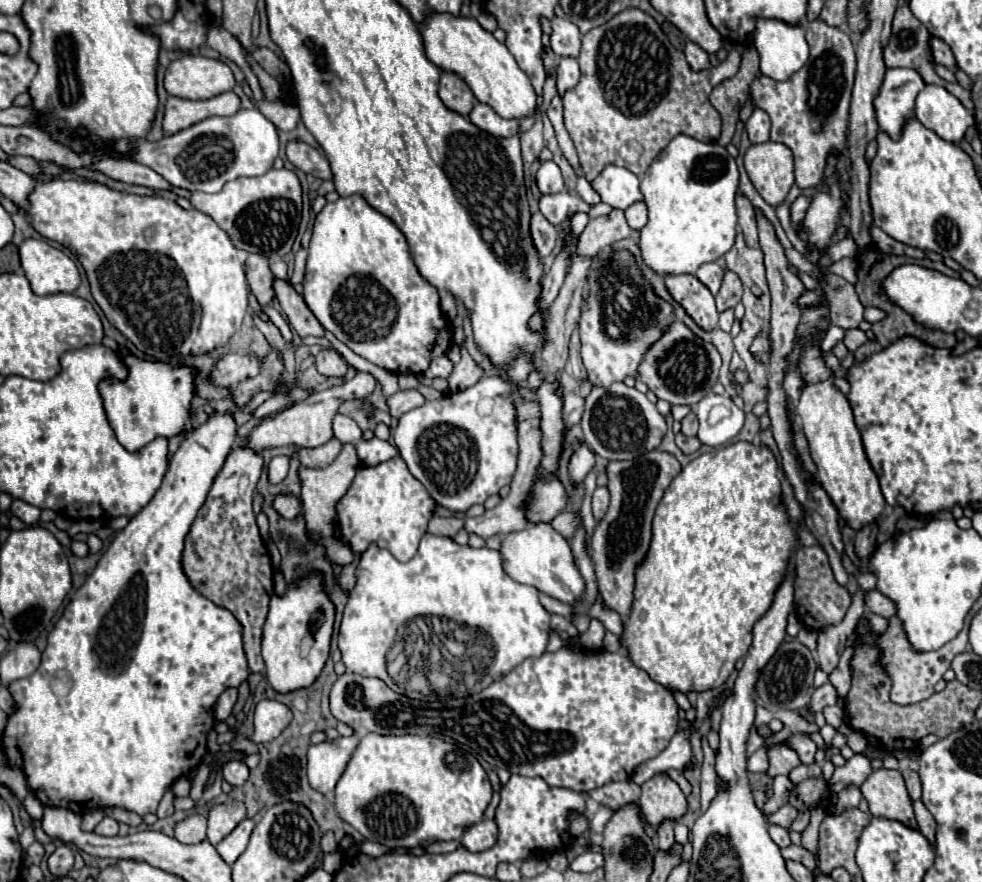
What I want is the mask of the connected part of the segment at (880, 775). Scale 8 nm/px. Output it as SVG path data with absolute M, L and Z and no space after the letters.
M882 767L868 775L860 791L866 797L870 805L870 813L874 817L894 819L894 821L904 823L910 829L918 829L918 823L914 819L912 801L908 797L900 771L890 771Z

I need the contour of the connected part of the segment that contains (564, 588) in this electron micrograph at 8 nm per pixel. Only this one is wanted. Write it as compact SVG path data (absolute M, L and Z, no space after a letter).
M538 523L524 531L506 535L500 553L504 555L504 567L508 575L512 575L520 583L536 587L538 591L554 599L560 599L566 605L576 605L586 589L584 577L576 567L576 559L568 541L560 533L556 533L548 523Z

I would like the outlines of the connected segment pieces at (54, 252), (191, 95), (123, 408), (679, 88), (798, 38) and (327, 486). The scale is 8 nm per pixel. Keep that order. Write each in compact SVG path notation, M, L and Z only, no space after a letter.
M26 239L20 245L20 259L24 275L36 295L74 293L80 285L76 263L46 241Z
M182 55L180 59L174 59L164 75L164 89L168 91L168 95L182 99L210 99L216 97L218 93L232 91L234 85L236 81L228 65L202 55Z
M124 351L124 365L128 367L126 381L104 381L100 393L116 431L118 441L128 451L140 451L156 437L174 437L190 429L190 399L194 395L194 371L190 367L178 367L172 361L140 361Z
M624 9L616 13L606 25L590 29L582 37L582 49L578 55L582 77L574 89L562 95L564 101L564 125L574 141L580 167L588 181L592 181L606 165L626 167L636 175L646 173L654 157L676 135L688 135L698 141L714 143L720 137L720 113L710 105L708 93L728 77L734 77L740 67L744 49L738 45L728 53L726 61L706 71L692 71L682 51L676 51L660 25L642 9Z
M760 19L752 33L752 45L760 55L760 71L776 81L786 81L808 61L808 43L802 25L790 25L778 19Z
M348 443L348 445L342 447L340 455L328 467L324 467L324 469L308 469L308 467L302 467L300 469L302 499L304 499L304 519L306 519L306 525L308 525L308 533L312 535L314 541L324 541L324 547L328 551L328 559L332 563L340 563L340 565L348 565L354 559L354 555L348 549L348 545L344 545L338 539L334 539L332 521L336 517L336 503L350 489L358 465L360 465L360 461L358 461L356 449L354 449L354 445Z

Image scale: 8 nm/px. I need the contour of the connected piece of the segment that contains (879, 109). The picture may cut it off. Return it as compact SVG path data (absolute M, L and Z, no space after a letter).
M888 69L874 97L878 129L898 139L902 127L914 115L914 101L922 89L924 81L914 69Z

